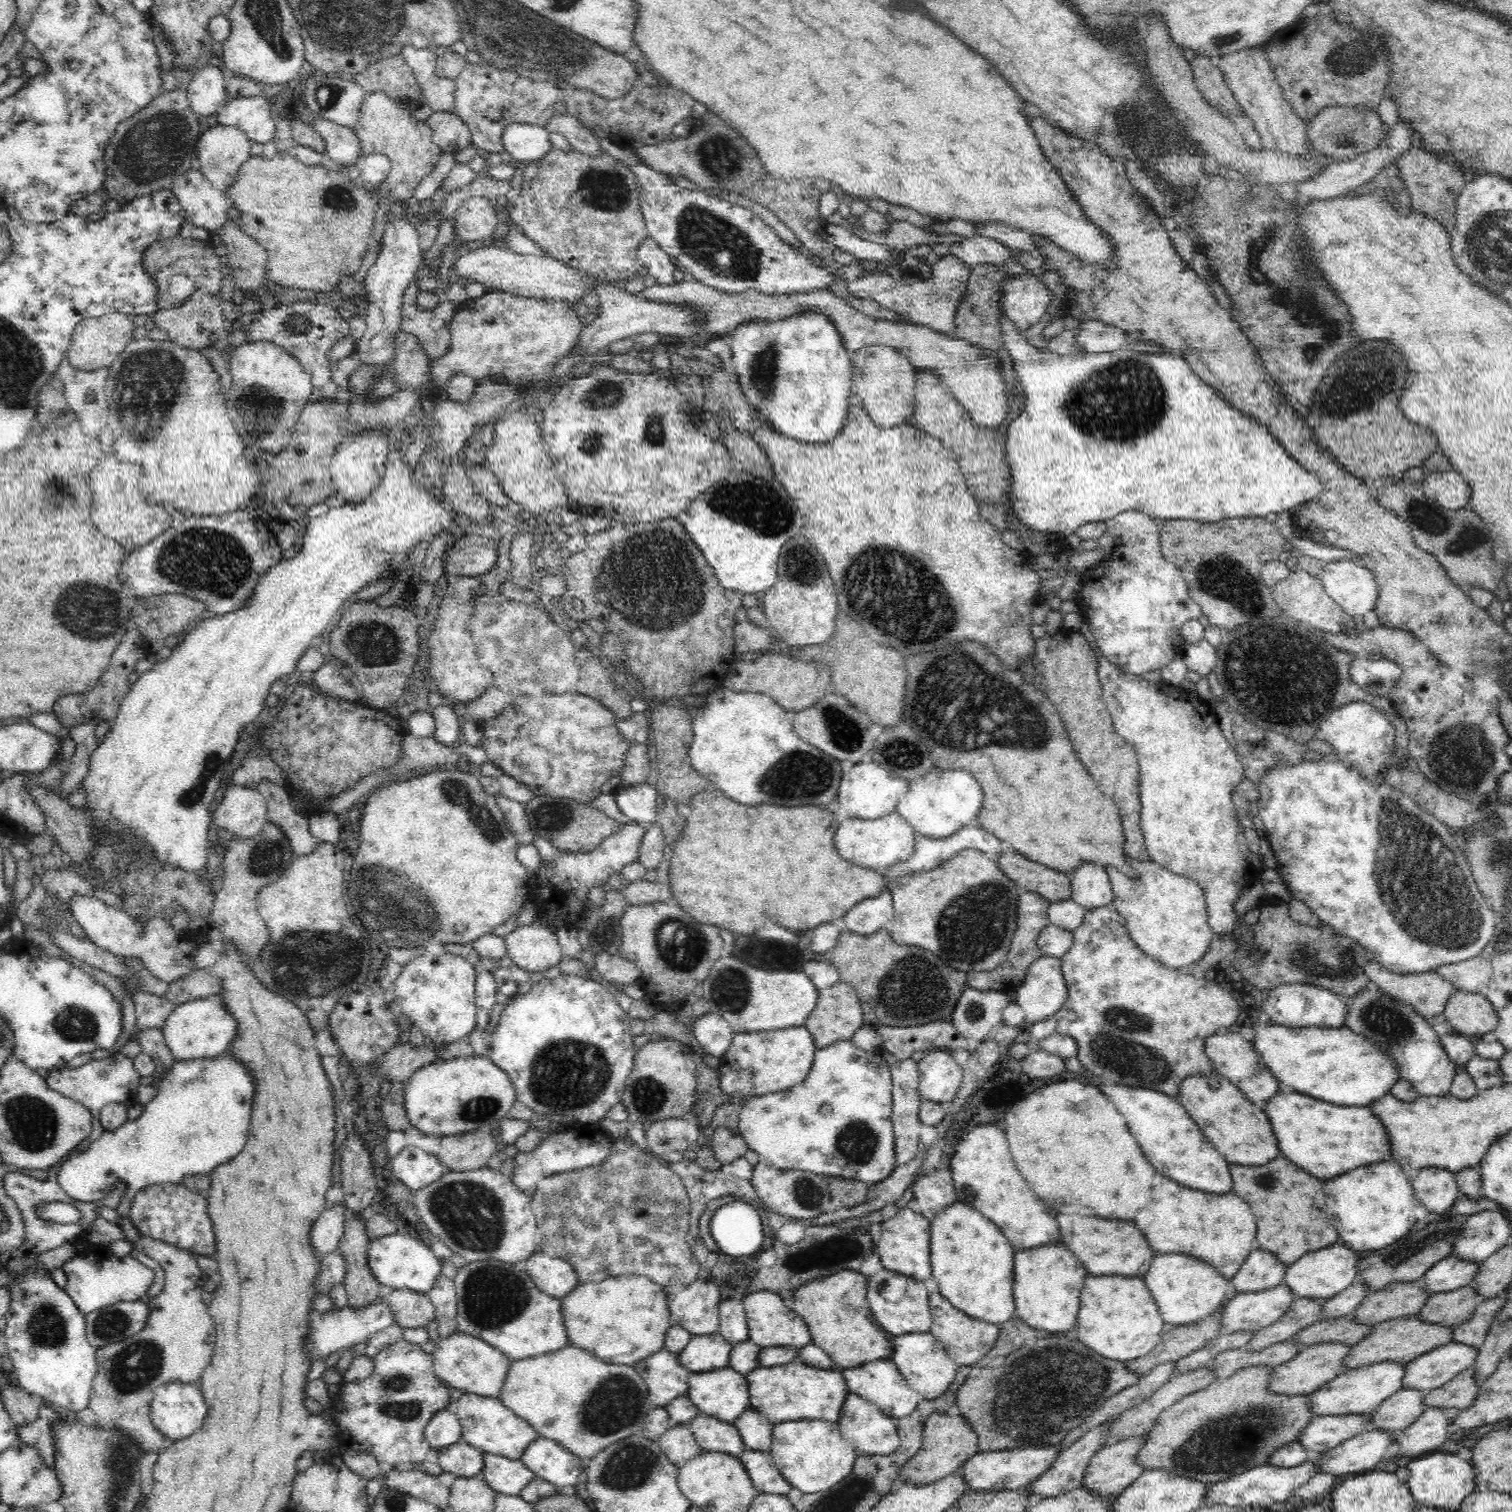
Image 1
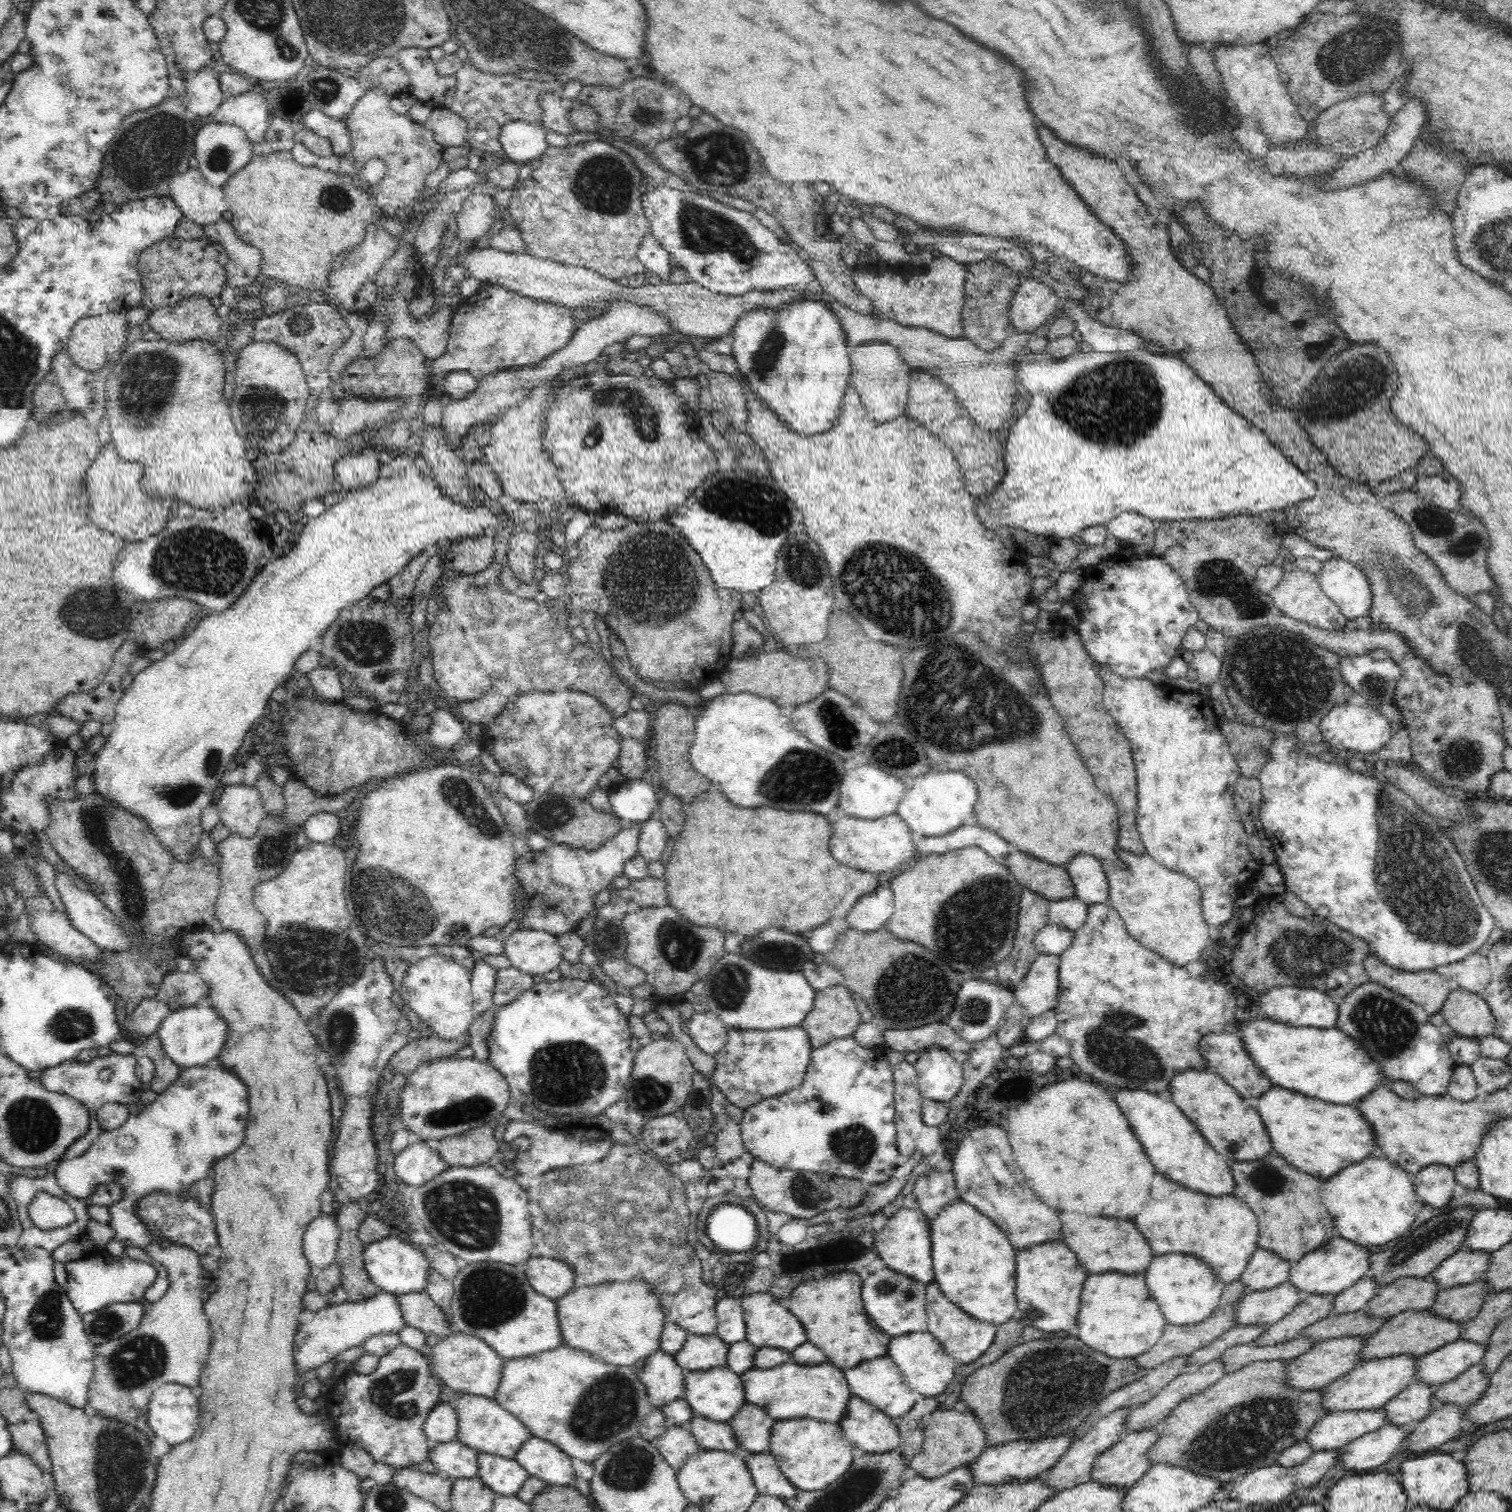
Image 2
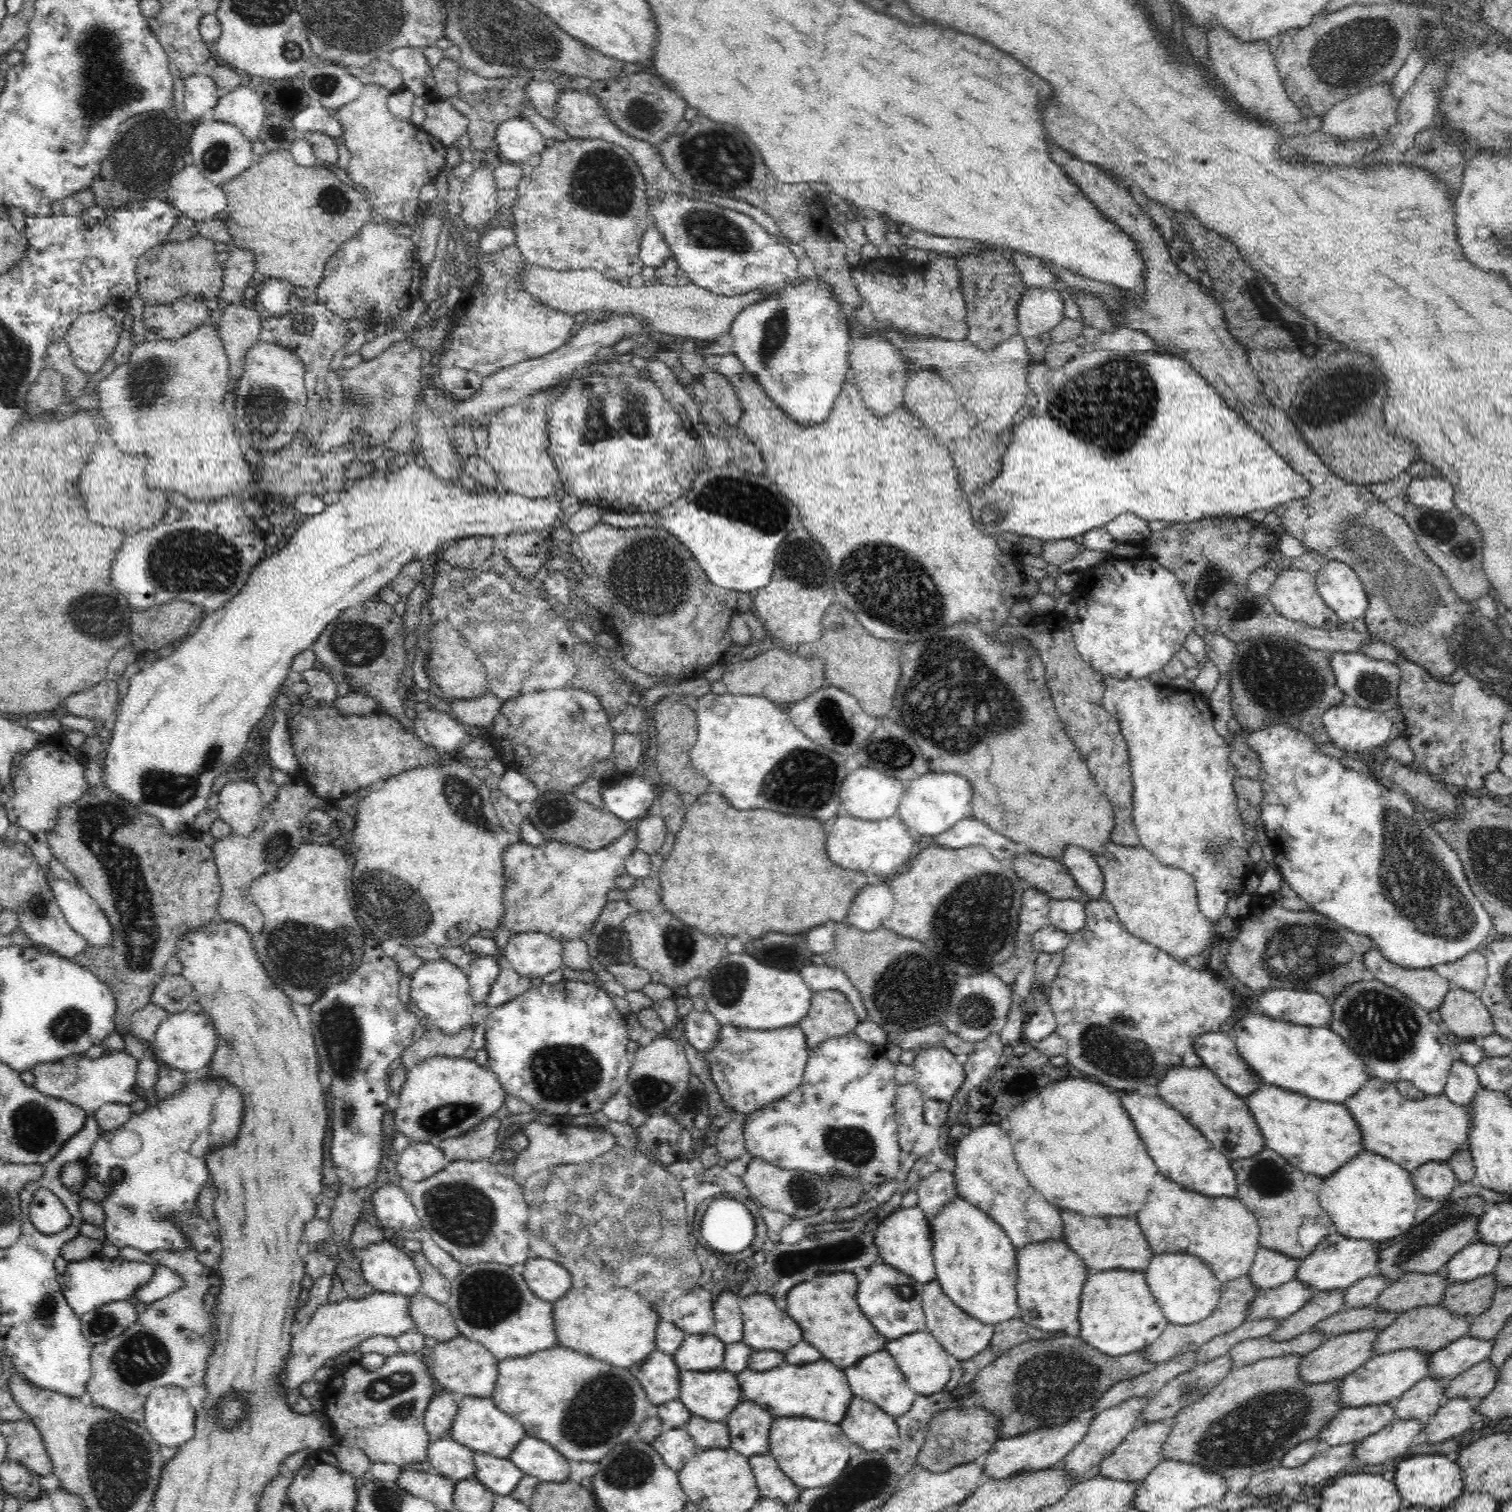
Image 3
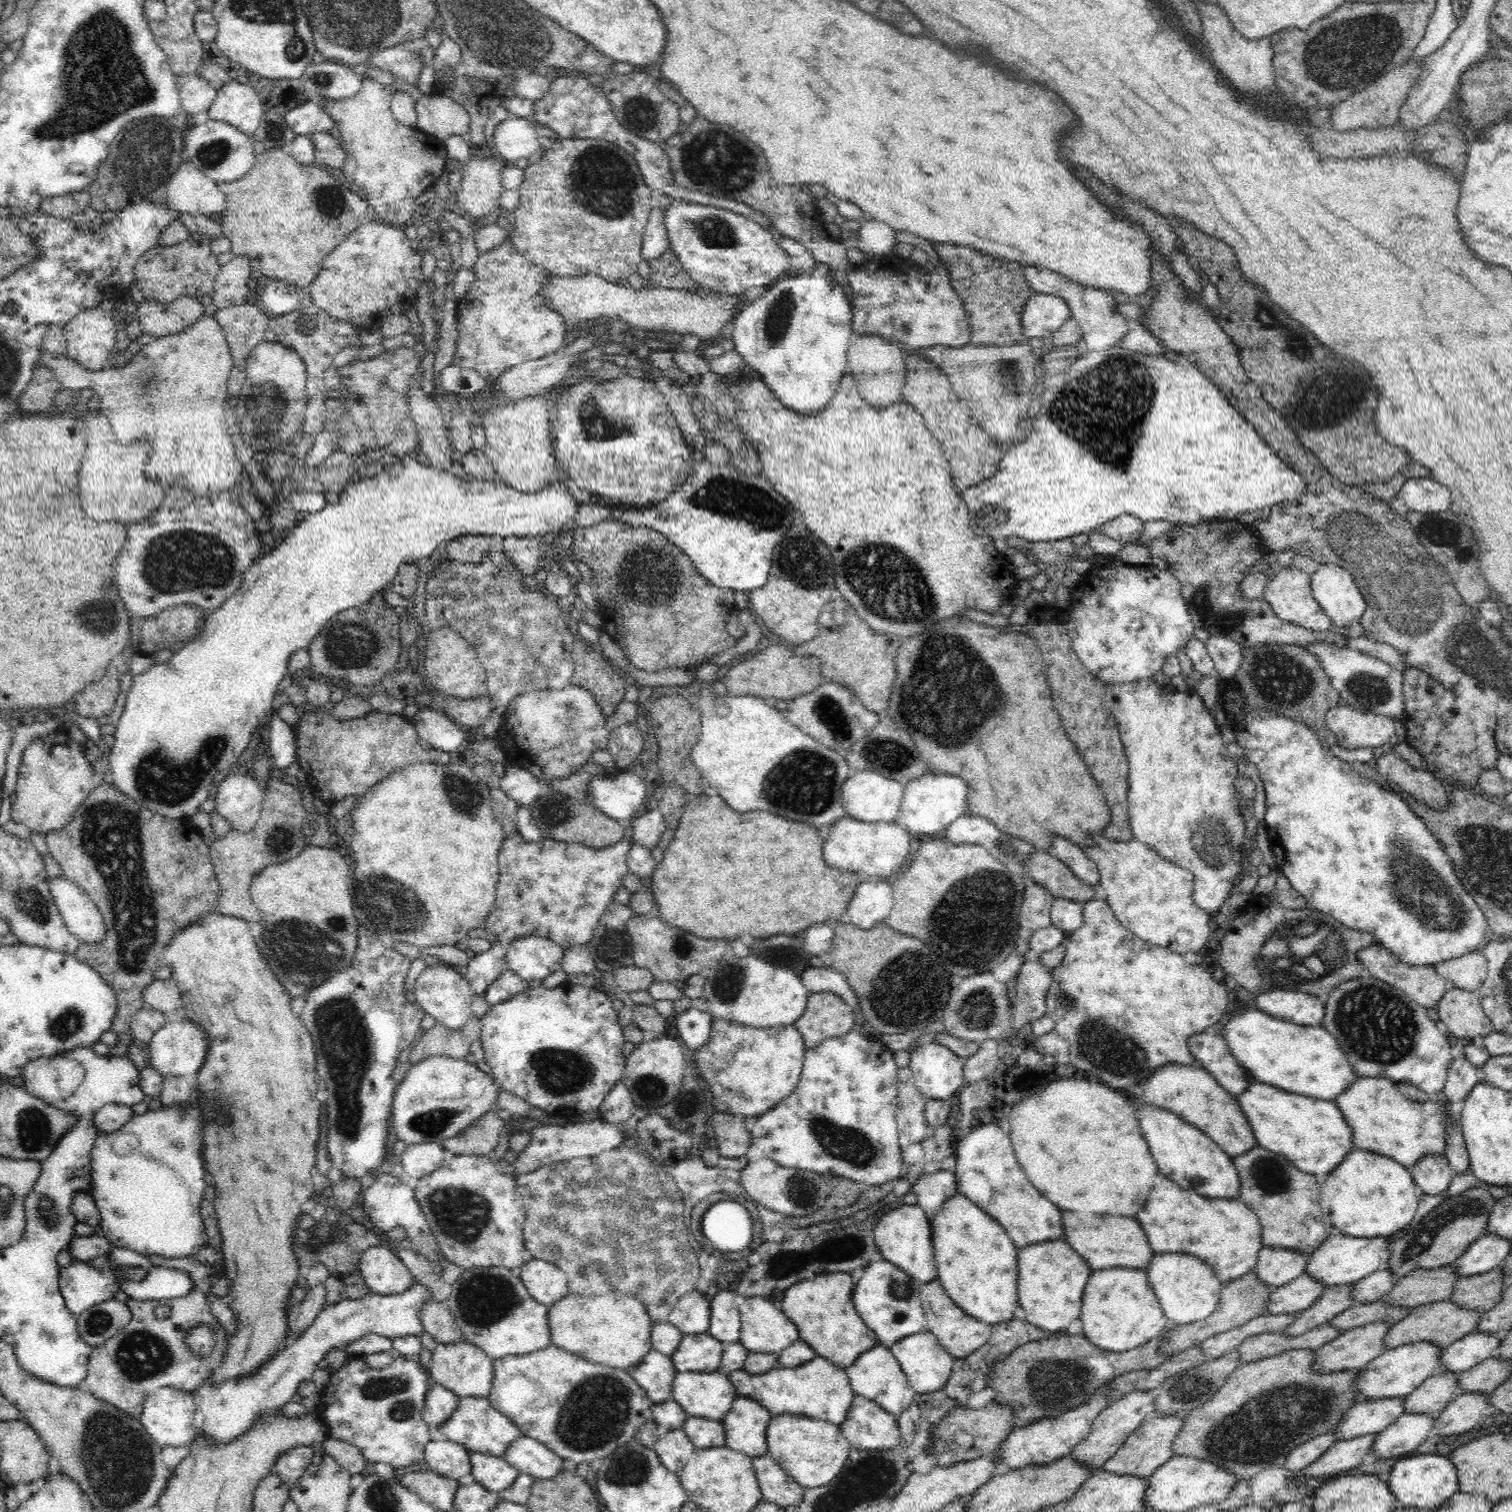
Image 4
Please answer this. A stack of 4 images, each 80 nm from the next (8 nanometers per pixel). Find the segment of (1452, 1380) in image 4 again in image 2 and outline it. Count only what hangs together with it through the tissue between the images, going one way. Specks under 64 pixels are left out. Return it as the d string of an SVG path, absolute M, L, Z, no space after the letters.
M1413 1381L1385 1404L1387 1423L1400 1426L1407 1432L1414 1431L1434 1407L1432 1398L1435 1392L1436 1388L1424 1382Z

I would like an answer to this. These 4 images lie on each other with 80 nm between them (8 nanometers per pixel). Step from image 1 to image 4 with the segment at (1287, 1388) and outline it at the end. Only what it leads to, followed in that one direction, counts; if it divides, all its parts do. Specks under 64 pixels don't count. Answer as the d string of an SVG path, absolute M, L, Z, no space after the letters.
M1376 1321L1343 1332L1338 1338L1324 1344L1322 1348L1315 1352L1313 1370L1321 1374L1346 1372L1346 1370L1362 1372L1372 1360L1387 1351L1388 1348L1384 1345L1384 1338L1386 1338L1386 1334L1388 1334L1388 1330L1392 1325L1388 1321Z

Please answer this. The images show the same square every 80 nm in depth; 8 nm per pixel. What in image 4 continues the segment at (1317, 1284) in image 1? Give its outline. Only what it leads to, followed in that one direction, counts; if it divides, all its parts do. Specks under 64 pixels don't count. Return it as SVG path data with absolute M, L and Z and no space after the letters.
M1344 1233L1329 1236L1310 1254L1304 1272L1326 1287L1356 1283L1373 1272L1388 1267L1388 1260L1390 1260L1388 1246L1390 1244L1387 1236L1375 1236L1367 1239L1357 1239Z

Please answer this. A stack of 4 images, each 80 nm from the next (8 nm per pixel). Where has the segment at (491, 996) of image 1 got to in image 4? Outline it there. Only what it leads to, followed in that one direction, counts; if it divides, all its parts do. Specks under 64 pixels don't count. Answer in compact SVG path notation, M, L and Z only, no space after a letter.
M492 941L492 948L480 954L470 954L468 964L462 969L464 976L472 985L474 994L485 996L486 989L505 969L508 943Z

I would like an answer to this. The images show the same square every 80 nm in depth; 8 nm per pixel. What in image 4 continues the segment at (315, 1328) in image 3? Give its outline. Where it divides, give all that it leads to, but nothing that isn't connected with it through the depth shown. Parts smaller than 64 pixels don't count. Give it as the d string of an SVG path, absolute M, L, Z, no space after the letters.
M416 1280L410 1288L396 1295L367 1294L359 1299L347 1298L325 1306L294 1344L270 1357L258 1372L242 1380L226 1380L222 1384L215 1384L211 1376L202 1382L202 1386L190 1392L197 1408L204 1415L201 1433L215 1444L228 1444L244 1435L262 1416L267 1416L267 1411L280 1408L290 1401L298 1392L300 1384L304 1380L311 1380L318 1363L330 1349L340 1348L344 1351L349 1342L367 1334L379 1334L391 1339L421 1336L424 1334L424 1325L420 1319L420 1306L431 1299L430 1289Z

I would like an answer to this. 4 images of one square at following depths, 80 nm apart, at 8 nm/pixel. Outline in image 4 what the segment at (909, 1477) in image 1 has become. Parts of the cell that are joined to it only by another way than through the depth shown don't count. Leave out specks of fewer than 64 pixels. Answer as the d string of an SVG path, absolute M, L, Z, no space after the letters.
M990 1401L980 1409L962 1407L952 1408L950 1411L930 1438L929 1446L934 1448L940 1467L996 1453L1000 1444L1015 1429L1015 1411L1006 1403Z

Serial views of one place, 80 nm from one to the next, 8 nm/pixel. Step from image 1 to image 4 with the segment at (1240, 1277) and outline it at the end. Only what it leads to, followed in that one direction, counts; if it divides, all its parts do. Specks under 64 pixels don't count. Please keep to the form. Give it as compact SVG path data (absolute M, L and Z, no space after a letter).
M1263 1245L1254 1271L1262 1283L1281 1287L1304 1272L1309 1257L1292 1249Z

